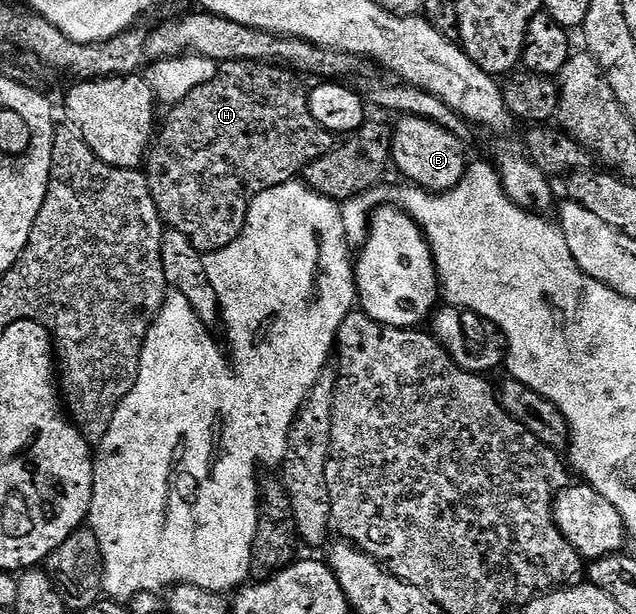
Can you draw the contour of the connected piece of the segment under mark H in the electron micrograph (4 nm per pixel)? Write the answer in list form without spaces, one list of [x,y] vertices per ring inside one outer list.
[[[227,61],[218,68],[217,74],[210,82],[203,83],[202,86],[195,88],[195,91],[191,91],[182,102],[168,110],[169,118],[166,119],[165,126],[163,126],[163,121],[159,132],[156,134],[147,154],[143,172],[149,179],[149,190],[155,199],[155,207],[159,211],[162,222],[168,228],[187,235],[187,239],[191,239],[191,247],[195,247],[203,255],[220,253],[231,243],[235,243],[235,239],[239,239],[239,235],[247,223],[247,211],[260,193],[271,187],[286,185],[287,182],[294,180],[298,175],[304,174],[307,163],[315,163],[315,159],[327,155],[335,147],[334,134],[326,131],[319,123],[315,123],[315,117],[311,115],[311,107],[309,106],[309,89],[300,80],[304,81],[296,72],[290,71],[277,63]]]

